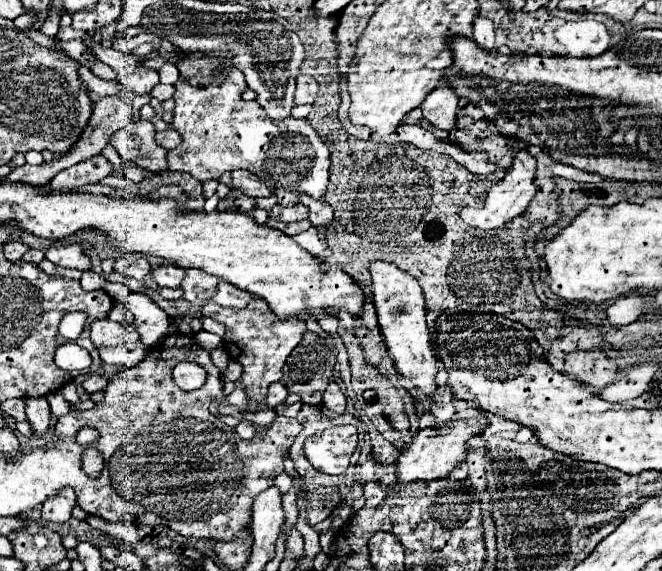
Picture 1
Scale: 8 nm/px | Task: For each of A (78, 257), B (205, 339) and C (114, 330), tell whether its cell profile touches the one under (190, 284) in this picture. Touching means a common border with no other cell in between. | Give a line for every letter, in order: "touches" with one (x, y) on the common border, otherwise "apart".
A: apart
B: apart
C: apart

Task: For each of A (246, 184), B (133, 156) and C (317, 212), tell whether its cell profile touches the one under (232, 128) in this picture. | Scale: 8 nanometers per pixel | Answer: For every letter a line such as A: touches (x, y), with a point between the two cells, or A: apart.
A: touches (256, 176)
B: touches (166, 160)
C: touches (309, 195)

